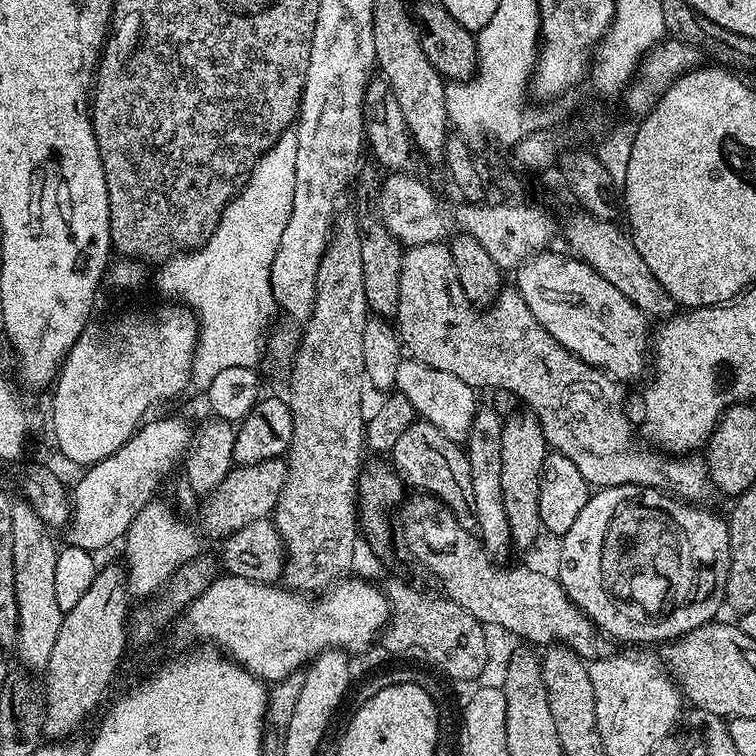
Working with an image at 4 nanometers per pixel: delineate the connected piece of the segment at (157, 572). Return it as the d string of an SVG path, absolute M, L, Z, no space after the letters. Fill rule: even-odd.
M154 498L132 519L128 534L122 541L124 556L128 559L126 571L128 573L127 589L133 597L151 598L167 584L182 565L197 559L200 544L196 541L197 533L187 528L178 520L174 513L160 501Z

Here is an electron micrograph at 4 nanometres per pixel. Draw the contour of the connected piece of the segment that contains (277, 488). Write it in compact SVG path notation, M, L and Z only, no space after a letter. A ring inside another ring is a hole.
M283 459L233 467L216 491L203 497L199 531L204 531L210 539L220 542L225 536L242 530L242 526L250 526L250 522L269 519L275 513L282 486L286 486L287 473L288 465Z

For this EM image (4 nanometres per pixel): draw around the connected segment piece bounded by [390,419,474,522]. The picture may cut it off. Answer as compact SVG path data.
M417 419L402 434L402 438L394 442L390 459L396 463L392 463L395 471L409 485L412 483L416 488L425 488L428 491L426 493L443 504L457 521L468 522L473 519L474 482L470 478L468 453L457 441L446 438L446 434L438 430L438 426Z

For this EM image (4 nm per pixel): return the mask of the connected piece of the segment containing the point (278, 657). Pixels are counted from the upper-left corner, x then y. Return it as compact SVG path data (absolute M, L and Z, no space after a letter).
M220 574L192 605L184 609L179 621L180 628L190 639L196 640L192 642L207 642L259 680L275 682L301 671L321 652L327 652L330 648L355 654L370 647L372 639L381 635L390 611L387 595L381 589L379 592L368 580L348 579L341 578L323 594L311 596L276 584L259 584L250 578Z

